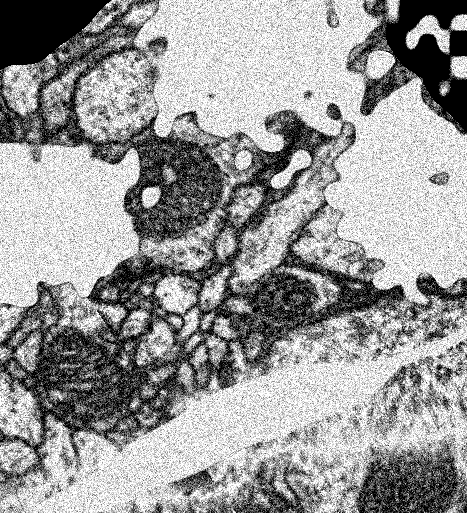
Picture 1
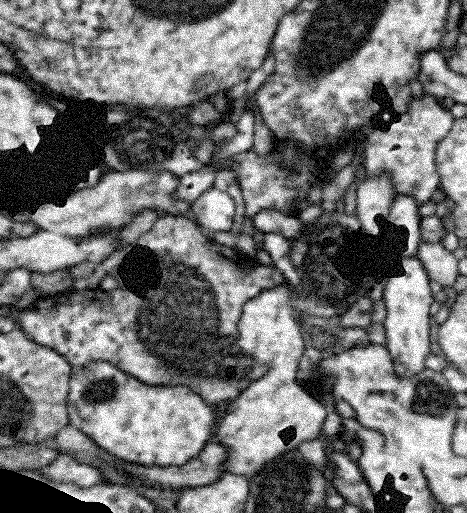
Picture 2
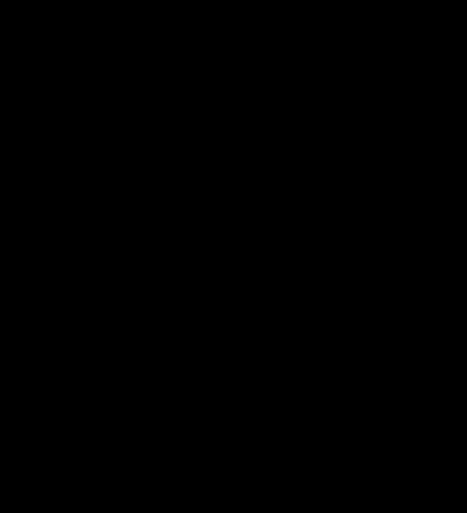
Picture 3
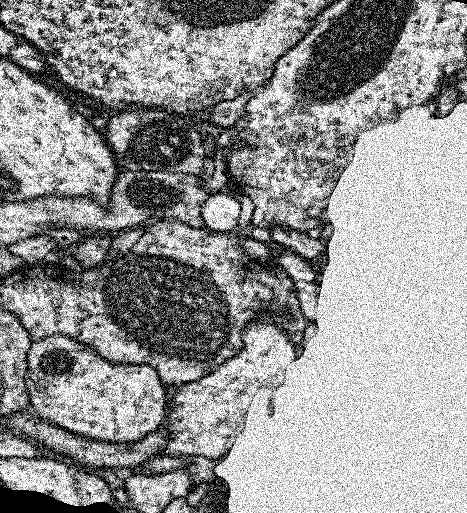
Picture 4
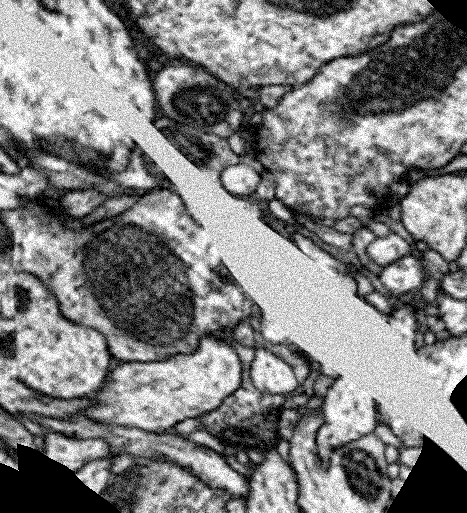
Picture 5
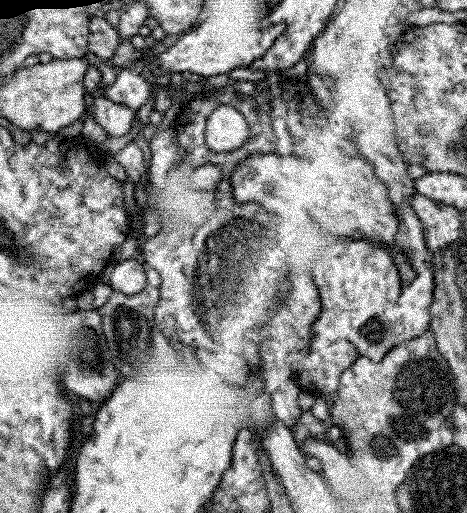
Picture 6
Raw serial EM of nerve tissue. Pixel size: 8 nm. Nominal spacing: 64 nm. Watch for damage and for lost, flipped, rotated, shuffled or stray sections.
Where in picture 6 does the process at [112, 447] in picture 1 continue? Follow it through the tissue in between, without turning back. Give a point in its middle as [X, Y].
[117, 119]

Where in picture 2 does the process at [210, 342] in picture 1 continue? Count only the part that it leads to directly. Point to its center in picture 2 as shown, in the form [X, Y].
[227, 131]

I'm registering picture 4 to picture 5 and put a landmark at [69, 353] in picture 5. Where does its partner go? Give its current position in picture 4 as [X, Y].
[122, 393]

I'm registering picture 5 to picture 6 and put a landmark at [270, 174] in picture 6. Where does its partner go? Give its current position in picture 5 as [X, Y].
[213, 378]

